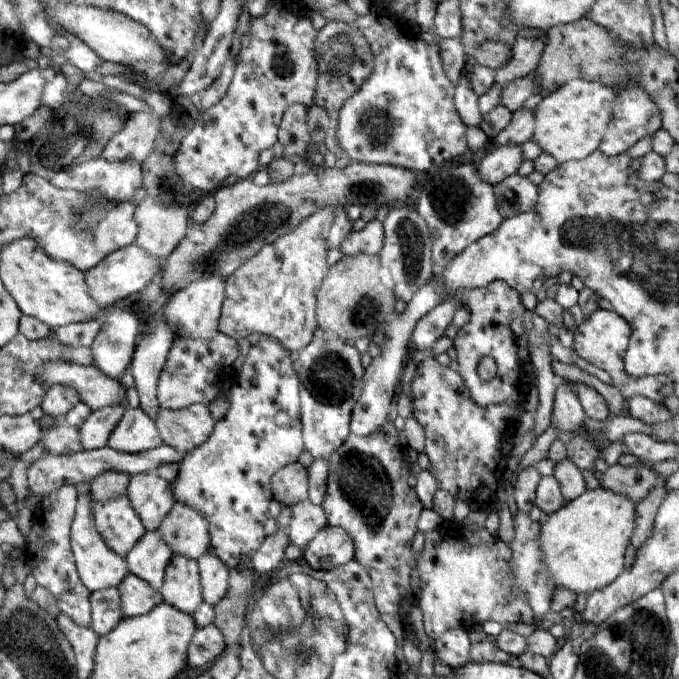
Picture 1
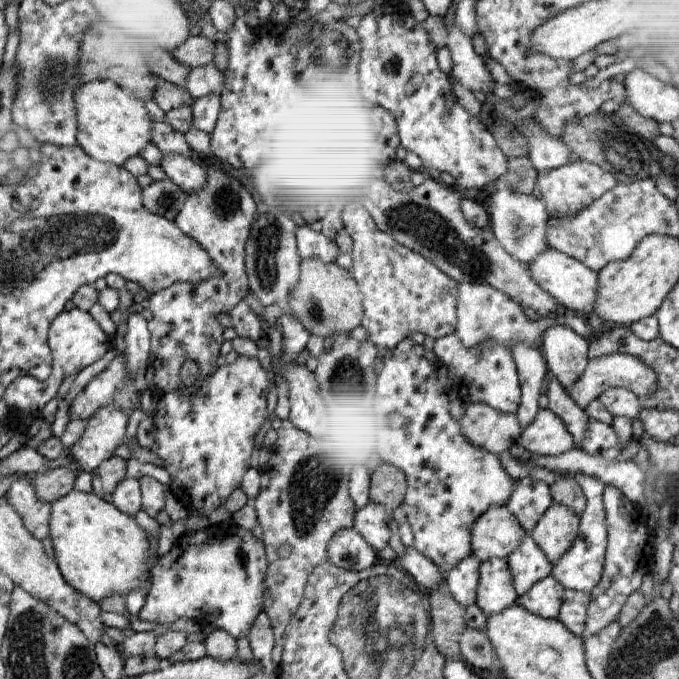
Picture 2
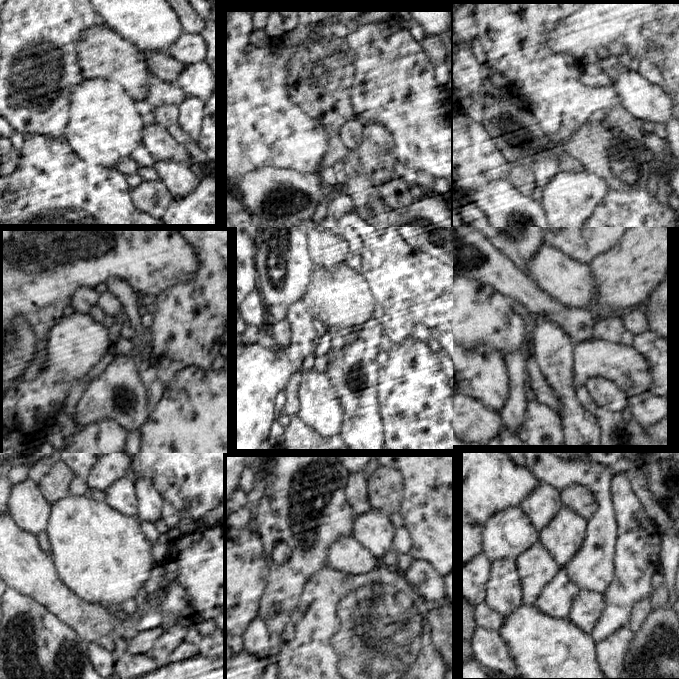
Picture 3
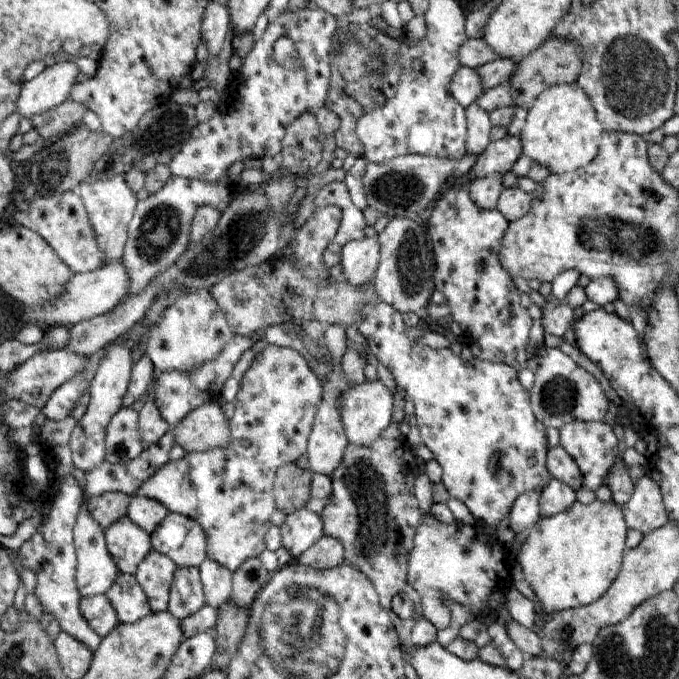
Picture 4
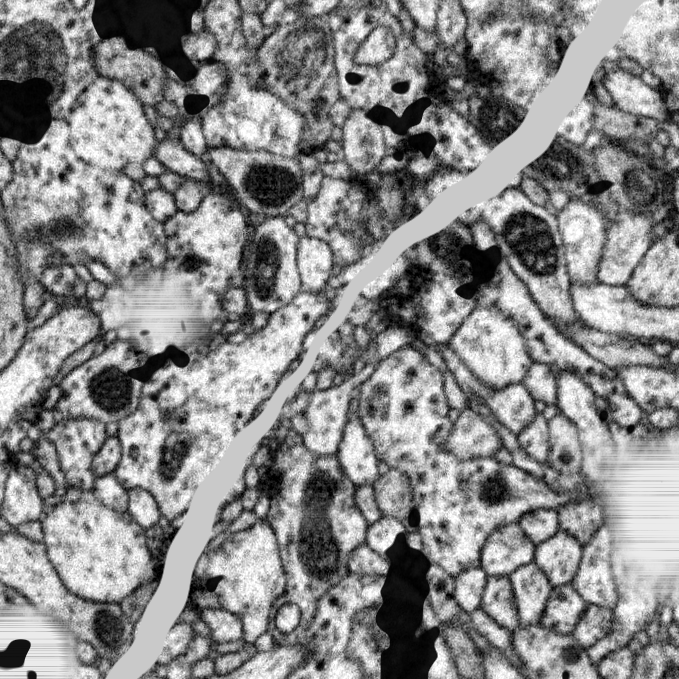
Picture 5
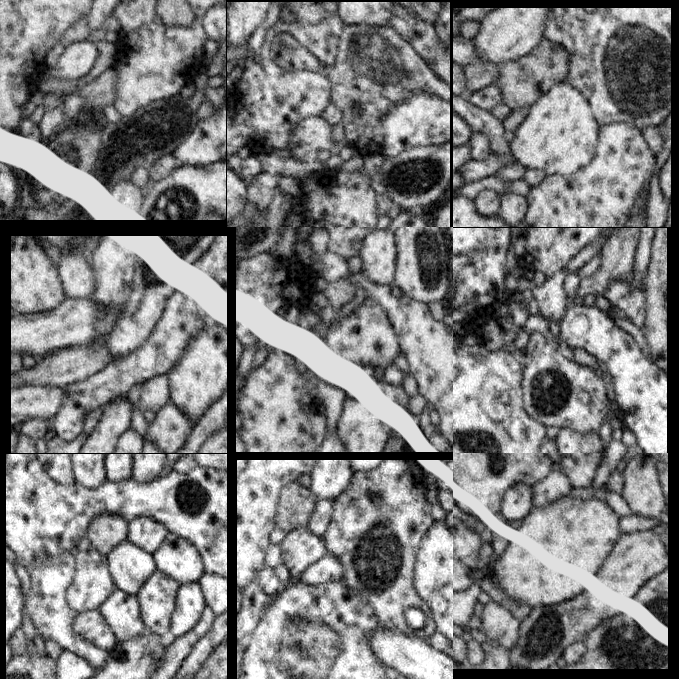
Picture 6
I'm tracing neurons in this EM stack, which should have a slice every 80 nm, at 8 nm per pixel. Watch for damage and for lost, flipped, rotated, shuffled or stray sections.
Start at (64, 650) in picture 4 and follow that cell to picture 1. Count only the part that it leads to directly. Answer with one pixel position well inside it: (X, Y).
(83, 641)

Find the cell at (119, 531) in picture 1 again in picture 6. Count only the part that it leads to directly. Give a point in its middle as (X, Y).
(128, 565)

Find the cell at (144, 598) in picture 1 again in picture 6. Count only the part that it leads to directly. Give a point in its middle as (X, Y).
(120, 613)

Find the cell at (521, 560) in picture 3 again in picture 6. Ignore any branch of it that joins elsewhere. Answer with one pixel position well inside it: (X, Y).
(156, 596)

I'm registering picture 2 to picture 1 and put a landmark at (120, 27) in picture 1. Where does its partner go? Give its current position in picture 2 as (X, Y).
(558, 27)

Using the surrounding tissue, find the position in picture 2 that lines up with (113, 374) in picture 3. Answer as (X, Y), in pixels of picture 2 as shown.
(110, 370)

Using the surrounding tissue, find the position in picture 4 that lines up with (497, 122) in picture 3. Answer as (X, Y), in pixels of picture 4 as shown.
(181, 119)

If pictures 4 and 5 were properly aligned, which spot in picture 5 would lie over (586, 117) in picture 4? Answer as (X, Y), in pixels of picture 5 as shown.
(82, 110)

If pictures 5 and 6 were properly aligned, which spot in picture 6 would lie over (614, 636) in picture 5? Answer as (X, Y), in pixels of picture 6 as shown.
(76, 636)

